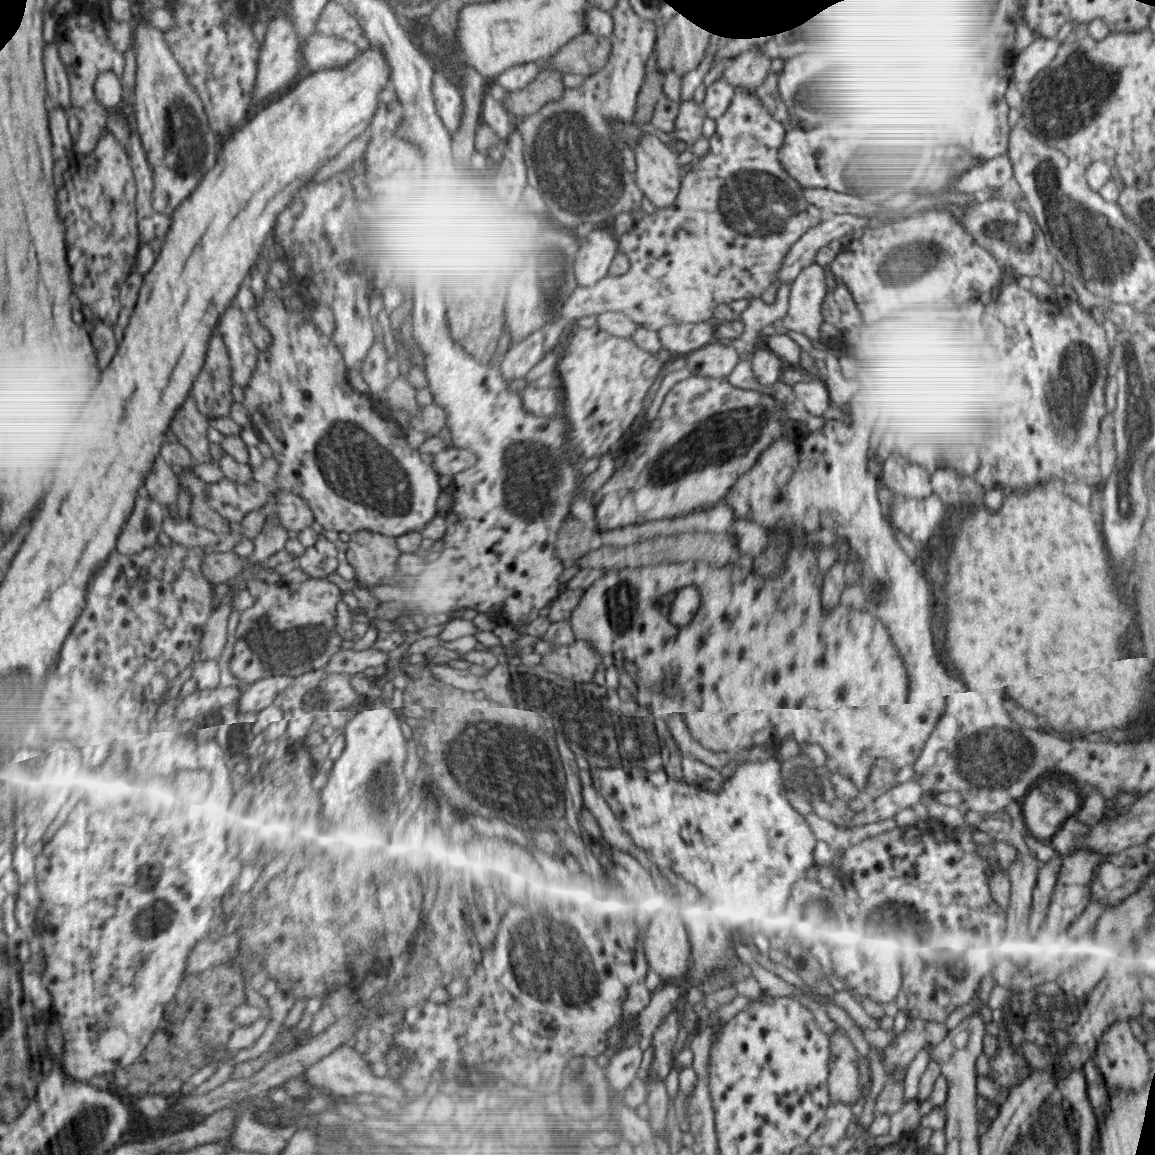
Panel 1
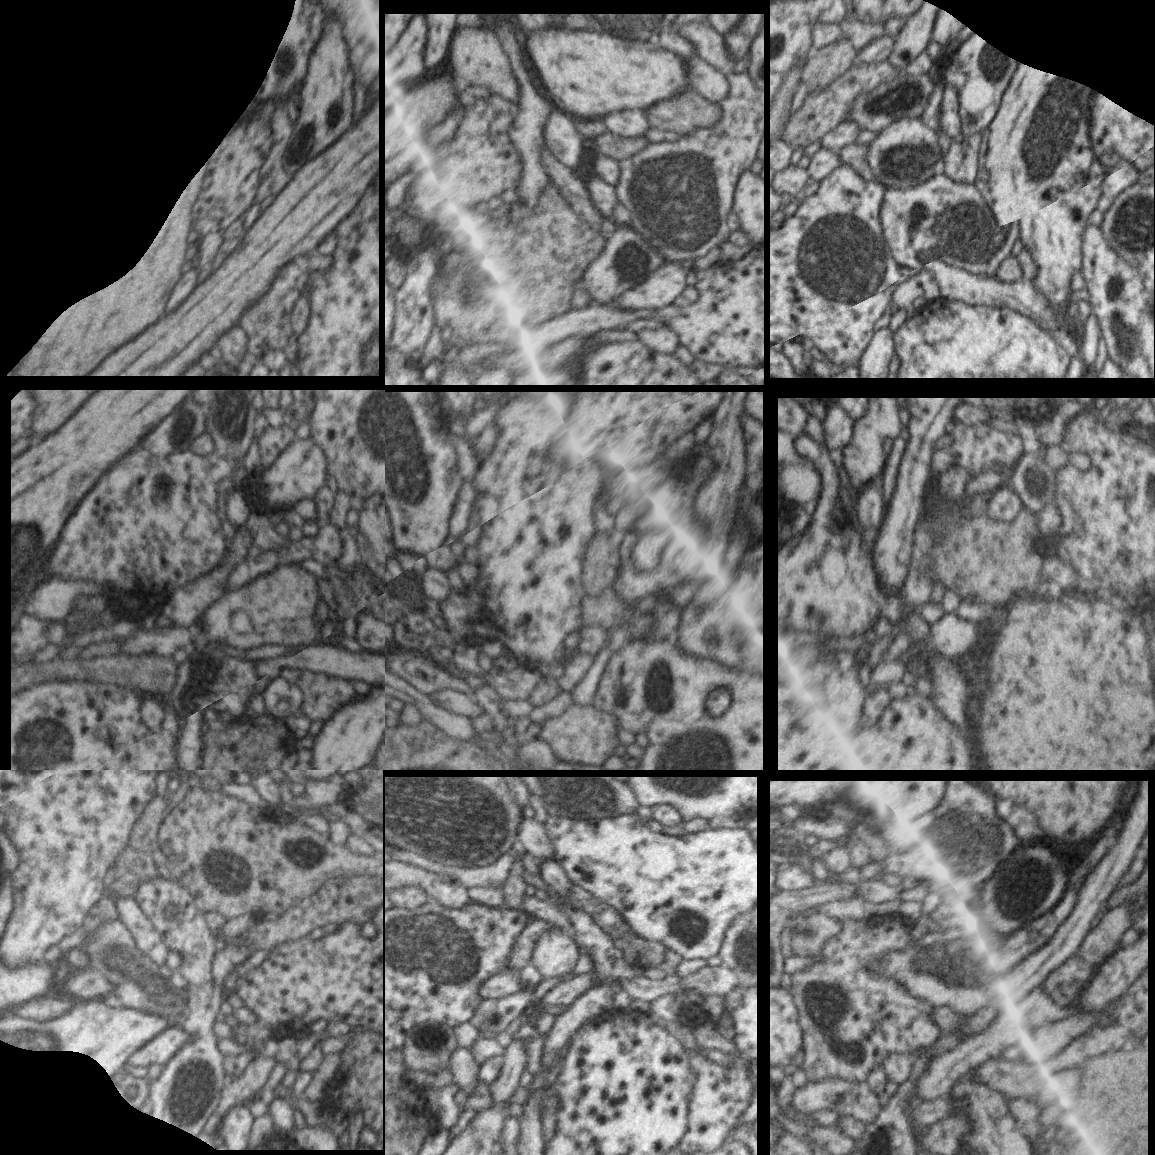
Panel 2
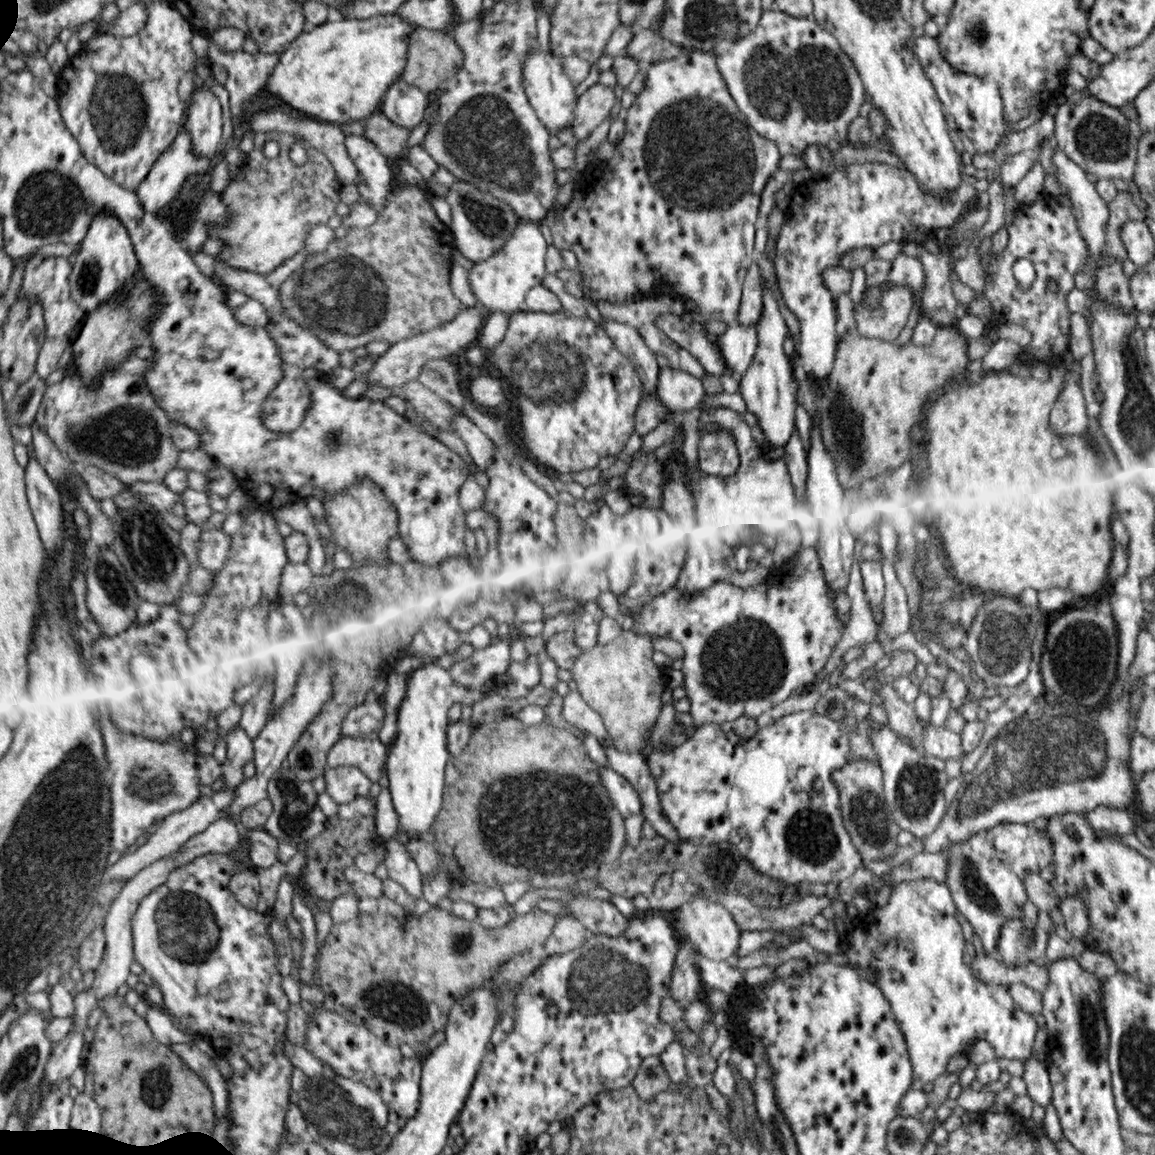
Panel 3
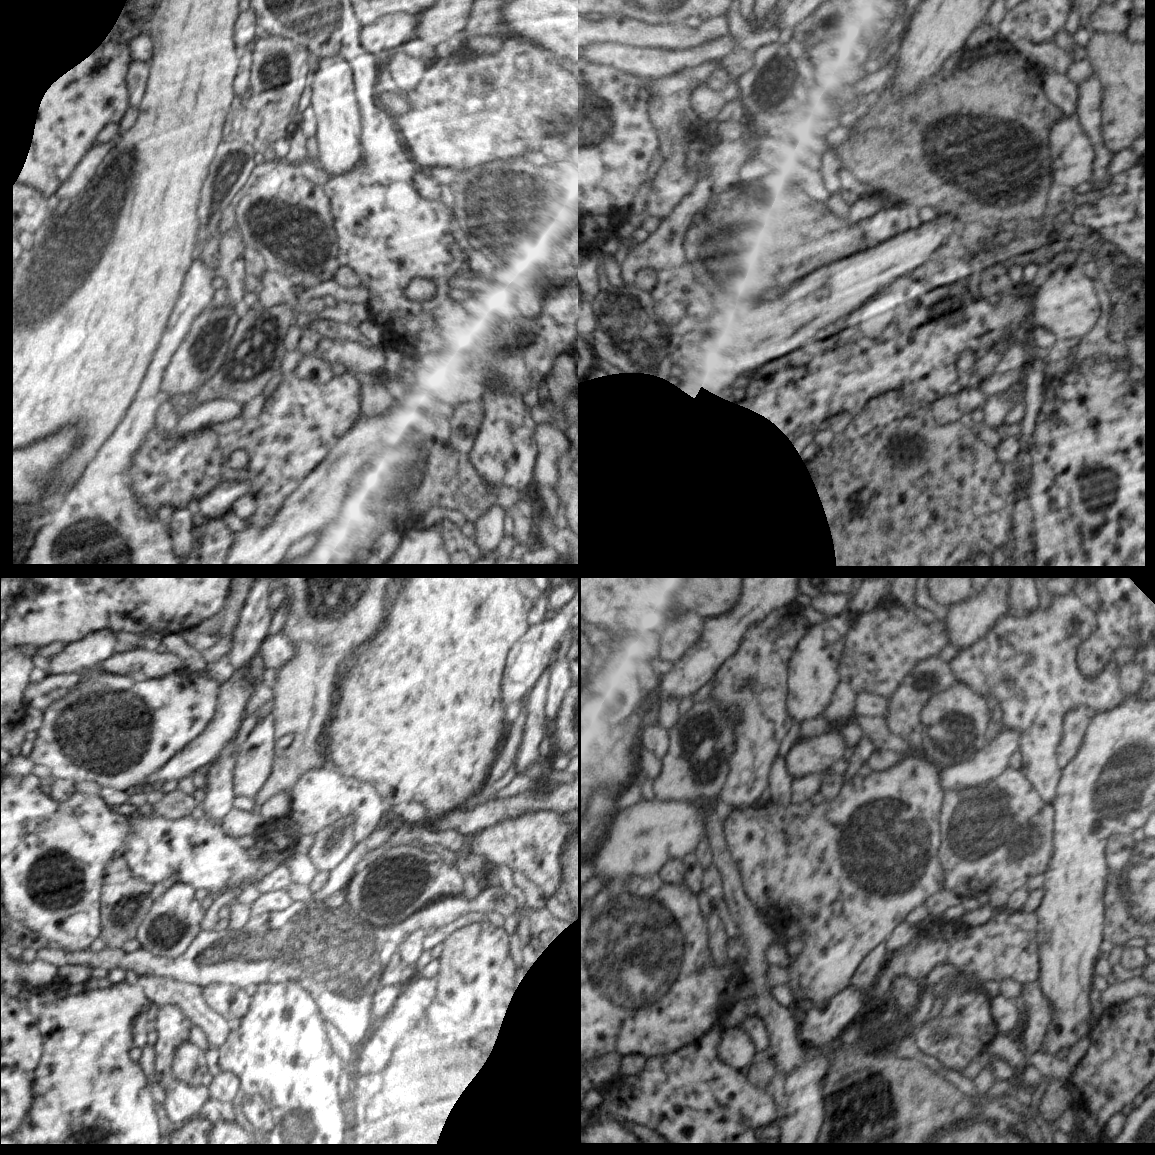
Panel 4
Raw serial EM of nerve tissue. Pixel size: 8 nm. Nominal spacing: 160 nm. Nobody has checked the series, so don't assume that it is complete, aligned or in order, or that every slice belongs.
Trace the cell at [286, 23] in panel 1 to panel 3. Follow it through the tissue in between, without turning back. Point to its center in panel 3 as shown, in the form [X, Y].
[165, 177]

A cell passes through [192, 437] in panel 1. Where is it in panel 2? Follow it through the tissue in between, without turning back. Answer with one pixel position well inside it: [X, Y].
[234, 343]

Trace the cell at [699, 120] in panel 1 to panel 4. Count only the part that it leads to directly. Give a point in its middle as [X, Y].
[805, 757]

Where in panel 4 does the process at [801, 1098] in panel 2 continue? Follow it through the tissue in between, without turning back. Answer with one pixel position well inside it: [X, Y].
[190, 1065]

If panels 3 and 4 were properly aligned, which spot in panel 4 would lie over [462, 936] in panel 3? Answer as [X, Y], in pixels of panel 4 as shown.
[862, 227]

